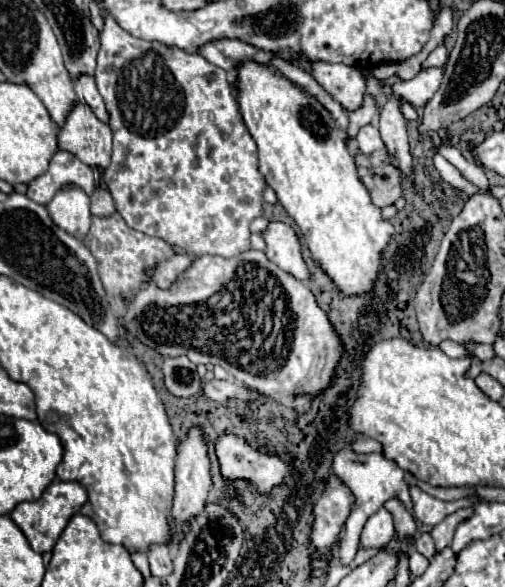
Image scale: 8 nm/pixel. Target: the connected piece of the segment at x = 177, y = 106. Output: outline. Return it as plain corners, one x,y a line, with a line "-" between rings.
106,16
104,18
104,32
100,34
100,52
98,52
98,66
96,66
94,80
96,80
100,96
106,102
106,108
110,112
108,126
110,126
112,136
114,136
112,160
110,160
110,166
102,174
102,180
114,198
116,210
126,220
126,224
138,232
148,234
148,236
158,236
164,242
172,244
174,248
182,248
184,252
190,252
190,254
218,254
224,258
232,258
236,254
250,250
250,222
256,216
262,216
262,210
264,210
264,194
262,192
268,188
268,184
262,178
262,174
258,172
256,142
252,140
248,128
242,122
238,102
232,94
232,86
228,84
228,72
210,64
200,54
190,54
186,50
178,50
178,48
166,46
162,42
146,42
142,38
134,38
124,28
120,28
114,20
110,20
110,16

